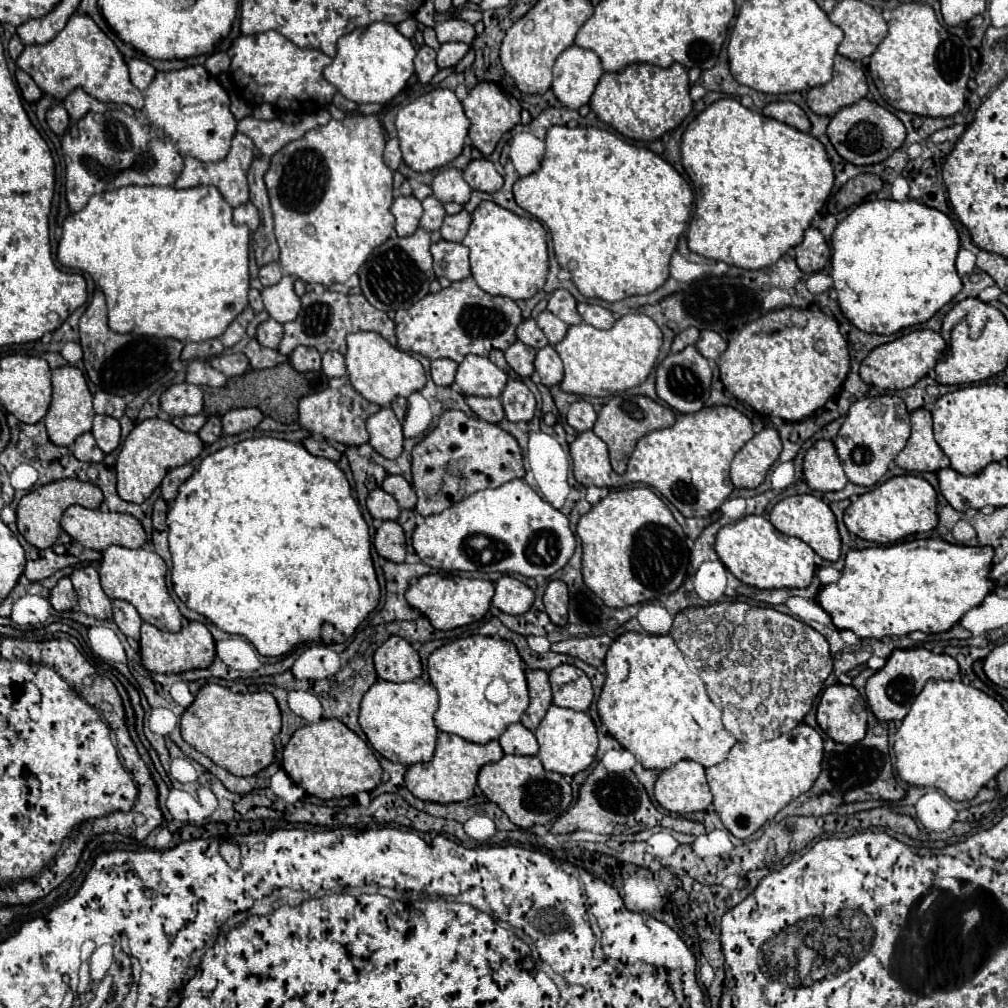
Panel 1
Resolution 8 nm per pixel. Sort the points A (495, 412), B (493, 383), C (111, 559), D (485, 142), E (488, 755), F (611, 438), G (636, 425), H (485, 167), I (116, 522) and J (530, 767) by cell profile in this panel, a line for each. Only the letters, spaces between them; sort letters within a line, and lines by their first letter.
A
B
C
D
E
F G
H
I
J

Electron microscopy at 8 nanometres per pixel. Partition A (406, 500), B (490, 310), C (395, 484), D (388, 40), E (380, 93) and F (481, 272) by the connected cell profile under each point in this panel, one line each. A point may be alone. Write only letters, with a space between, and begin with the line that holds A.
A C
B
D E
F

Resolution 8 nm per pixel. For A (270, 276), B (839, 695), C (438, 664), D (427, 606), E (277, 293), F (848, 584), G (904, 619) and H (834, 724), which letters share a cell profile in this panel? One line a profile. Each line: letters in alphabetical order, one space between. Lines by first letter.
A
B H
C
D
E
F G

